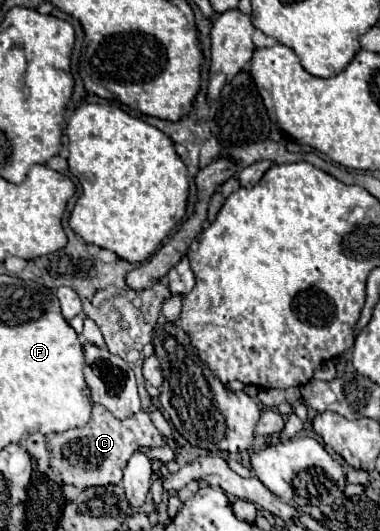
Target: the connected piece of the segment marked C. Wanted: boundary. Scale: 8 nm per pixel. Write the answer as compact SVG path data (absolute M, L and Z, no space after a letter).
M102 405L92 407L92 417L84 427L70 429L66 433L50 433L46 437L48 437L48 453L50 453L50 473L58 477L62 483L72 485L76 489L118 485L122 481L122 473L132 453L140 449L168 445L168 437L164 437L154 427L154 423L150 421L144 409L120 421L112 413L108 413L108 409L104 409Z

